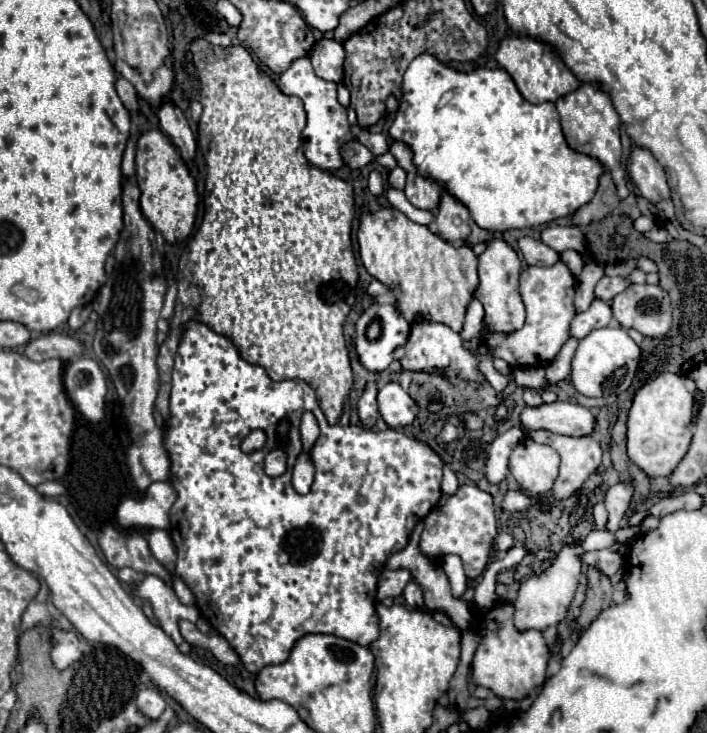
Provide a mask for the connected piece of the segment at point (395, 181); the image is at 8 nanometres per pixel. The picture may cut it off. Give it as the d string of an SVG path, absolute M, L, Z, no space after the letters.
M402 167L392 169L392 173L388 177L388 185L394 187L394 189L404 189L404 185L406 185L406 171Z

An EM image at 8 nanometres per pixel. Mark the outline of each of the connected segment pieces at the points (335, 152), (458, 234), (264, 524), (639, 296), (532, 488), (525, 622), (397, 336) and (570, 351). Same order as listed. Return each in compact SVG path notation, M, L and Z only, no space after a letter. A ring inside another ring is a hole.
M302 57L302 59L296 59L280 75L280 91L284 95L296 95L304 101L304 111L306 111L308 121L302 131L302 145L304 145L304 155L308 157L308 161L312 161L312 165L324 171L336 171L338 167L342 167L340 149L344 143L348 143L354 137L350 133L346 107L340 105L336 99L336 83L316 77L308 57Z
M442 183L442 197L438 203L438 213L436 213L436 227L438 233L450 241L450 243L462 243L470 235L470 215L468 209L448 193L446 185Z
M190 321L188 325L184 325L184 335L182 341L178 345L176 357L174 357L174 371L172 371L172 393L170 393L170 421L166 427L166 449L170 453L170 483L174 485L178 499L174 503L174 515L170 515L170 536L176 551L178 551L178 563L176 563L176 577L180 577L194 593L196 597L196 609L200 613L200 617L204 617L210 627L220 633L230 645L232 649L240 655L242 665L258 675L266 665L280 665L284 663L296 641L302 639L304 635L310 633L330 633L348 641L354 641L358 645L368 647L376 637L378 637L378 617L376 617L376 583L378 577L386 565L386 559L404 549L404 545L408 543L408 537L412 533L412 529L416 527L418 521L422 521L426 517L426 513L430 513L442 493L440 493L440 481L442 481L442 459L424 443L406 437L400 431L394 429L384 429L384 431L372 431L366 429L362 425L348 425L348 427L340 427L340 425L328 425L324 413L318 407L314 389L302 381L302 379L286 379L286 381L270 381L270 377L266 375L266 371L258 365L250 365L246 363L238 349L232 345L232 341L228 341L228 337L212 333L212 329L208 329L202 323ZM304 411L312 411L314 417L318 419L320 425L320 437L318 441L312 445L310 449L310 459L314 463L316 475L314 475L314 483L308 495L300 495L294 491L292 487L292 467L298 459L298 455L302 453L302 439L300 439L300 417ZM284 415L292 415L292 429L288 435L288 443L286 443L286 453L288 453L288 469L284 475L272 479L264 473L264 457L270 449L278 447L278 435L276 435L276 425L280 419L284 419ZM252 429L262 429L266 433L266 445L254 453L242 453L240 451L240 443L242 443L242 431L252 431Z
M632 285L612 299L612 313L624 329L636 329L646 337L662 337L672 325L672 307L668 295L658 285Z
M524 437L510 455L510 473L518 485L532 495L546 495L552 491L558 477L560 455L550 445L540 445Z
M568 545L560 551L560 555L554 559L552 567L546 569L542 575L534 575L528 581L522 583L518 599L514 603L514 627L518 631L528 631L528 629L546 629L552 625L558 625L566 617L566 609L574 597L574 589L578 585L580 577L580 567L582 567L584 551L576 545Z
M374 301L356 321L356 353L368 371L380 373L388 369L392 361L400 361L400 357L404 357L404 345L408 335L410 335L410 323L404 319L398 307L394 303L380 305Z
M568 339L568 345L564 345L564 347L560 349L560 353L554 357L552 365L546 367L546 377L548 377L548 381L550 381L552 385L558 383L558 381L562 381L562 379L566 379L566 377L570 375L570 371L572 371L572 369L570 369L570 361L572 361L572 357L574 357L576 347L578 347L576 339Z

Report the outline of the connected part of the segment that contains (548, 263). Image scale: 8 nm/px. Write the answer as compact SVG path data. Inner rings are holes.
M532 237L518 239L518 251L524 255L524 261L528 265L538 265L538 267L552 267L560 259L560 255L554 249Z

